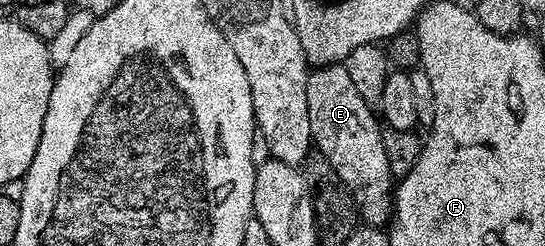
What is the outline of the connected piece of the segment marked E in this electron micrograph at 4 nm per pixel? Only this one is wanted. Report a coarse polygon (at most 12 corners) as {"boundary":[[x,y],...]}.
{"boundary":[[342,64],[306,83],[310,136],[359,219],[385,227],[383,127]]}

